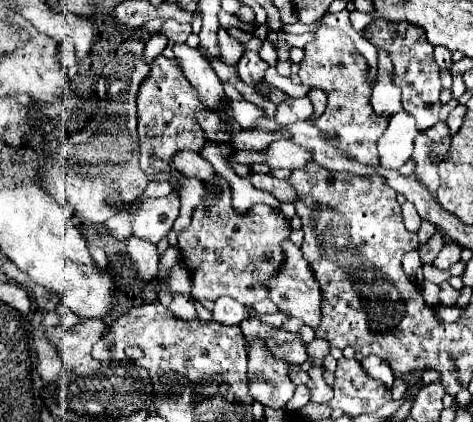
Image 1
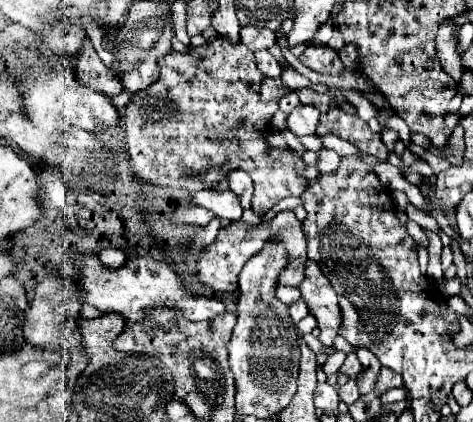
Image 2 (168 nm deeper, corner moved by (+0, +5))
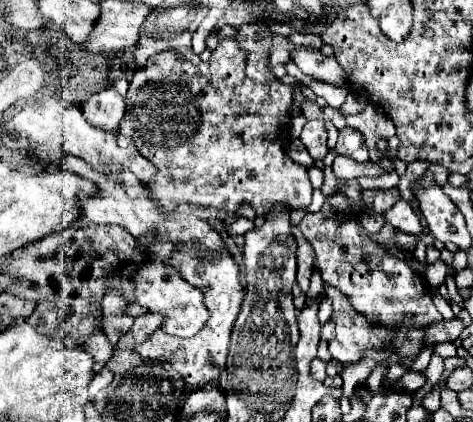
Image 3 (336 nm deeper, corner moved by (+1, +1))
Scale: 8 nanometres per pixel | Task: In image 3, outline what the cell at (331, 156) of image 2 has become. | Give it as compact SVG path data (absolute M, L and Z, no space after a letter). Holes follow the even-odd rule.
M336 156L332 170L338 178L342 180L350 180L350 178L360 178L360 176L380 176L382 170L378 168L378 164L374 162L356 162L348 156Z

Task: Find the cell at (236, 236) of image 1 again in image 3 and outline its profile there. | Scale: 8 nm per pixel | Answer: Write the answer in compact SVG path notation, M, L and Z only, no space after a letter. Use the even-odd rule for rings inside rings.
M292 226L292 236L296 238L296 244L298 244L298 276L296 276L296 282L300 286L302 292L308 290L308 284L310 284L310 276L314 272L314 250L310 246L310 242L304 238L304 234L300 232L298 226Z

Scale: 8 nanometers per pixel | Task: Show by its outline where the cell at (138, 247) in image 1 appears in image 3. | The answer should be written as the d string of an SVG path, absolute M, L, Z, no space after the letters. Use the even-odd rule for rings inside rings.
M236 219L235 223L227 226L227 233L230 236L244 235L248 230L252 230L254 227L254 223L249 223L248 219Z

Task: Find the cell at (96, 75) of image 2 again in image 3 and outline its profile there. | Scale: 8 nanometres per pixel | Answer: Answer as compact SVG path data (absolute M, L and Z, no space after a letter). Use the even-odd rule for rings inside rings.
M108 84L96 96L88 96L82 102L82 110L90 124L104 128L104 130L118 130L120 128L118 122L124 116L126 102L116 92L116 88L112 84Z

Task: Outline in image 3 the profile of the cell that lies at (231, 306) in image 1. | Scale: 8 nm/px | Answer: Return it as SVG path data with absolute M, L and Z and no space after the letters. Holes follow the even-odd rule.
M150 258L142 268L136 278L132 278L132 286L136 286L136 298L134 304L140 304L148 312L158 312L164 314L166 320L162 322L162 330L174 336L182 338L192 338L202 326L206 324L210 312L204 304L204 294L200 288L192 286L186 282L172 266L160 262L160 258Z

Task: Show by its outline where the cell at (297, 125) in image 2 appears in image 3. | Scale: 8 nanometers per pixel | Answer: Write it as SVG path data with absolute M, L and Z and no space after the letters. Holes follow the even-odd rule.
M310 120L304 124L302 134L300 134L302 144L308 148L312 158L322 160L328 154L328 146L326 146L326 128L320 120Z

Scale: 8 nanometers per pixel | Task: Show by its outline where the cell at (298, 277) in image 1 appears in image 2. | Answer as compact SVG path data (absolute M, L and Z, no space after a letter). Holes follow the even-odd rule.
M307 260L305 264L305 280L299 286L303 292L303 300L309 306L309 312L317 318L319 322L319 340L325 348L333 346L333 340L339 336L341 328L341 308L339 308L339 298L317 266L317 262Z

